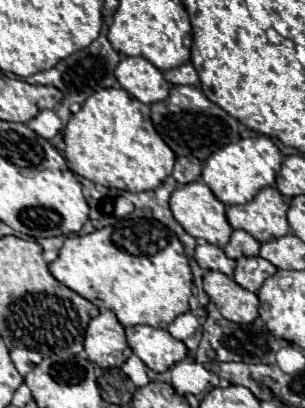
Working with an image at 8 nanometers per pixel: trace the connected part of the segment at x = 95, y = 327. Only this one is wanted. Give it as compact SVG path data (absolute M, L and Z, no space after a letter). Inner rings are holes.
M103 310L89 322L85 332L85 352L99 368L121 368L133 354L125 338L125 328L113 312Z

